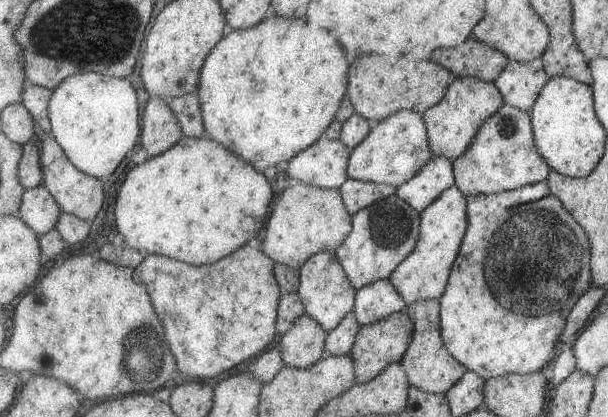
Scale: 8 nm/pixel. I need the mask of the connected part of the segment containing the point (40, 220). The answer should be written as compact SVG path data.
M46 185L27 189L19 216L40 236L56 229L61 217L61 206Z

